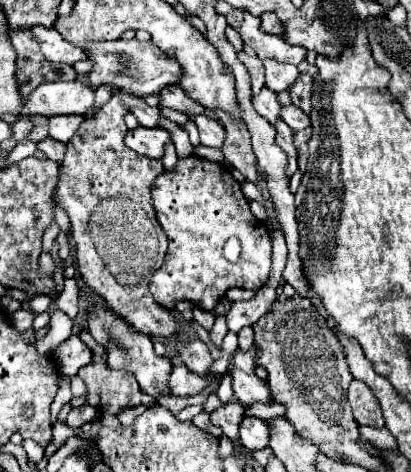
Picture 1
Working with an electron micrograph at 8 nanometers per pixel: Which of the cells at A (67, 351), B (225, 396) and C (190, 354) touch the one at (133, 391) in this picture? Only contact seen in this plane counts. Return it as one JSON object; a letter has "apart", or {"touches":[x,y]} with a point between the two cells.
{"A":{"touches":[91,353]},"B":"apart","C":"apart"}

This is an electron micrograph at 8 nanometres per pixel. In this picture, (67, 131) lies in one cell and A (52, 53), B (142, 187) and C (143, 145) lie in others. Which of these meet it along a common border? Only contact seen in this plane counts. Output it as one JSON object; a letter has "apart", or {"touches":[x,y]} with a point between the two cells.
{"A":"apart","B":{"touches":[76,131]},"C":"apart"}

